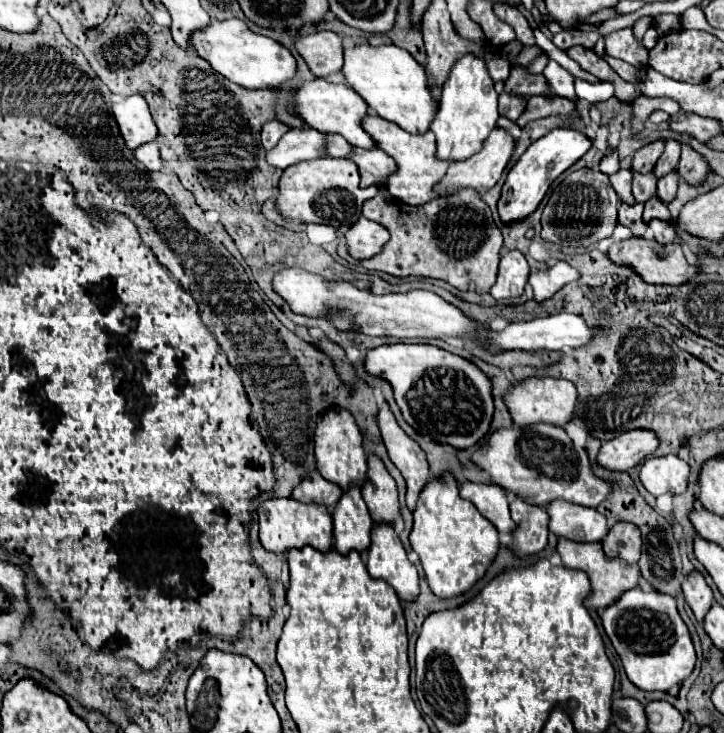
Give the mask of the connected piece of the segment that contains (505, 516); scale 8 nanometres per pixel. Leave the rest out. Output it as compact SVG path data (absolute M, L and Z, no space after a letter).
M465 481L461 485L461 497L471 501L483 517L487 517L499 533L513 533L515 521L509 515L507 491L495 483L471 483Z

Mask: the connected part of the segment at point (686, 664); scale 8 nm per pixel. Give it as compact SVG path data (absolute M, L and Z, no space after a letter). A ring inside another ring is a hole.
M637 587L633 591L627 591L625 595L621 595L621 599L613 607L607 607L601 615L601 621L603 621L603 627L609 635L615 651L619 653L619 657L623 661L623 667L625 667L629 681L633 685L637 685L639 689L643 689L643 691L669 691L671 687L681 685L691 675L697 657L695 657L691 633L689 633L685 621L681 619L673 597L659 593L659 591L641 591Z

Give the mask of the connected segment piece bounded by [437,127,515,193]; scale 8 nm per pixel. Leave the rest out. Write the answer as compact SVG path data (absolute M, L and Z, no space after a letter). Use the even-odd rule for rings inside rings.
M493 127L489 137L483 141L479 153L463 161L451 161L445 179L437 187L439 193L445 191L455 193L463 187L473 187L477 191L481 187L485 189L493 187L499 181L513 151L515 151L513 135L503 127Z

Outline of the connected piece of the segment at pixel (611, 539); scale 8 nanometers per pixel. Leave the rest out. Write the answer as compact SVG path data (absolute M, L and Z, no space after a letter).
M613 523L609 537L601 543L609 557L619 557L631 565L641 557L641 533L633 527L633 523Z

